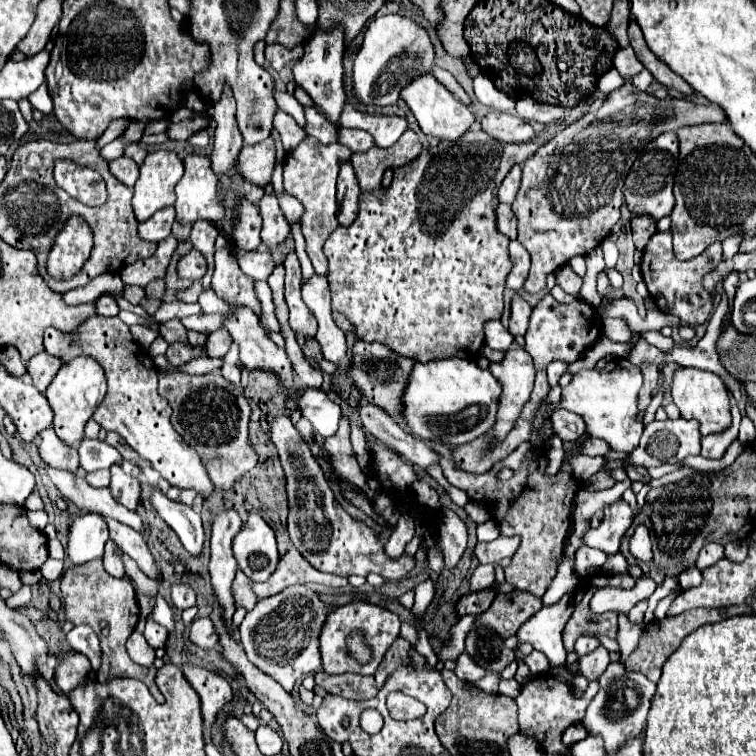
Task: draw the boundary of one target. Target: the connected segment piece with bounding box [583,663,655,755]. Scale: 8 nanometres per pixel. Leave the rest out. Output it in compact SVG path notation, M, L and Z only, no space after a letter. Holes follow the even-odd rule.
M611 663L611 665L607 667L607 671L599 677L599 683L601 683L601 689L599 689L599 693L595 695L595 699L591 701L591 705L589 705L587 713L585 713L583 725L587 727L589 735L601 733L601 737L603 737L603 741L605 741L607 755L611 755L611 753L615 753L621 745L625 745L625 743L631 741L633 737L639 737L639 735L645 731L651 697L655 695L655 683L651 683L651 681L649 681L645 675L641 675L641 673L633 673L633 671L623 669L621 663ZM627 681L631 681L631 685L635 685L635 689L637 689L639 703L637 703L635 709L629 709L627 703L625 703L623 689L625 689Z

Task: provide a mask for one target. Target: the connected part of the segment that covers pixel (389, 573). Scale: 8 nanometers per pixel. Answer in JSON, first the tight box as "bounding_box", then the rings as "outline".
{"bounding_box":[271,417,415,581],"outline":[[[275,417],[271,425],[271,441],[275,443],[279,451],[281,465],[285,469],[287,479],[287,501],[289,501],[289,513],[293,513],[287,519],[287,531],[293,541],[293,545],[301,551],[301,555],[319,571],[333,573],[333,575],[363,575],[379,573],[391,581],[403,579],[413,567],[415,567],[415,555],[403,553],[397,559],[391,559],[385,553],[385,543],[379,539],[377,531],[365,525],[363,521],[353,519],[341,503],[335,499],[335,493],[331,489],[331,481],[327,473],[317,463],[315,455],[311,453],[307,441],[301,437],[301,433],[295,429],[289,417]]]}

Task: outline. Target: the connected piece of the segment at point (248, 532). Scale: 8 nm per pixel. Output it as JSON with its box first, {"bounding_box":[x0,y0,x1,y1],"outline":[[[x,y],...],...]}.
{"bounding_box":[233,513,279,581],"outline":[[[250,513],[241,533],[233,541],[239,569],[251,581],[267,581],[279,561],[273,529],[257,513]]]}

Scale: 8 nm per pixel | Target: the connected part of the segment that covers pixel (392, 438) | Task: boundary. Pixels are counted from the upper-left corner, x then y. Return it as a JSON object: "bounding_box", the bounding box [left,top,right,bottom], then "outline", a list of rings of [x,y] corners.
{"bounding_box":[357,395,439,467],"outline":[[[363,395],[357,403],[357,411],[365,431],[395,453],[399,453],[403,459],[419,467],[427,467],[439,461],[439,455],[433,451],[433,447],[425,445],[425,441],[417,441],[411,433],[405,431],[405,427],[401,427],[393,417],[389,417],[389,413],[385,413],[379,405],[369,403]]]}

